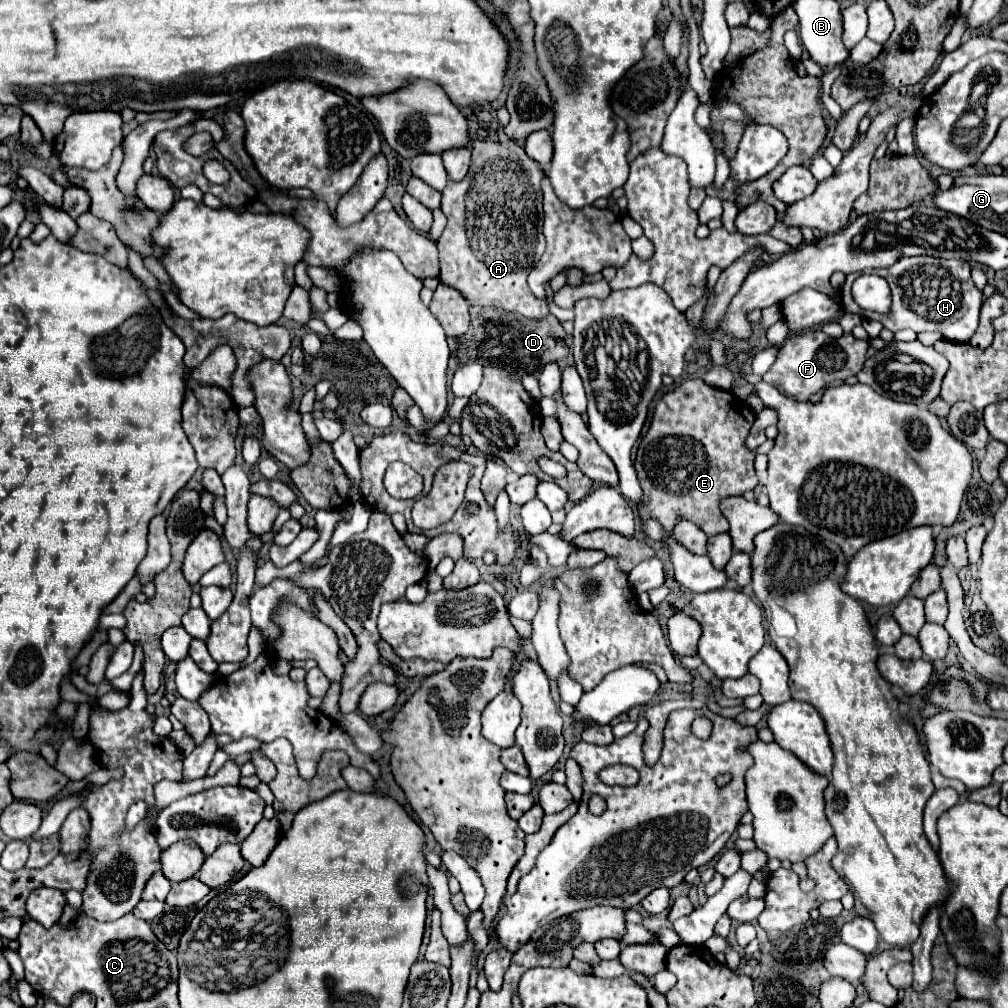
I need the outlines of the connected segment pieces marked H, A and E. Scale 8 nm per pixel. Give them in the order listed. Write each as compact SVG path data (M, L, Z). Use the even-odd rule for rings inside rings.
M904 257L904 259L898 259L898 261L894 263L894 267L890 267L890 269L878 269L878 273L888 281L894 299L892 299L892 307L890 307L890 313L888 313L888 315L878 315L878 313L870 313L870 315L876 315L876 317L884 323L886 329L890 329L890 331L912 329L912 331L916 331L916 333L920 333L920 331L938 331L944 339L956 341L956 343L966 343L966 341L974 335L974 331L978 329L978 315L980 315L980 307L982 307L982 291L974 285L966 261L960 261L960 259L938 259L938 257Z
M474 141L472 145L472 165L470 165L470 171L468 175L460 181L460 183L452 183L448 181L446 189L442 191L442 211L448 219L446 223L446 229L438 241L438 247L440 247L440 265L442 265L442 271L440 271L440 281L442 283L448 283L452 287L456 287L470 305L478 305L478 307L494 307L494 309L504 309L504 311L510 311L510 313L518 313L518 315L524 315L526 319L544 319L548 315L548 305L544 303L544 299L538 299L528 283L526 283L526 277L528 273L532 271L534 267L534 261L538 261L546 249L546 241L544 241L544 235L542 235L542 223L544 223L544 211L542 211L542 189L540 189L540 181L544 177L544 169L526 155L526 151L518 145L518 143L512 143L512 141L506 141L506 143L500 143L500 141ZM488 231L500 231L500 239L494 237L492 233Z
M686 379L666 391L656 407L648 433L636 451L636 473L648 515L656 515L670 533L676 515L708 525L708 535L728 531L718 503L726 495L744 495L758 485L754 453L744 445L756 415L734 393L710 387L702 379Z

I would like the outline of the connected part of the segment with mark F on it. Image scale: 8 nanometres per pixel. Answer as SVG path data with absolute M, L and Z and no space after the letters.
M804 331L798 335L788 335L780 347L776 363L770 367L768 373L762 375L762 381L774 385L780 393L788 397L808 401L822 387L856 375L866 361L868 347L868 339L856 339L852 333L844 333L842 337L830 337L822 331Z

